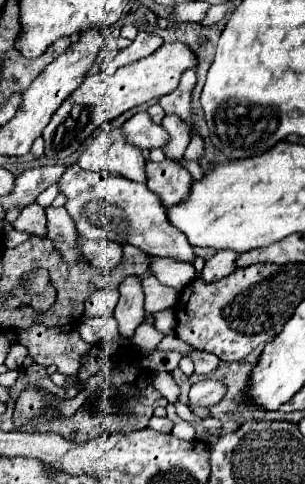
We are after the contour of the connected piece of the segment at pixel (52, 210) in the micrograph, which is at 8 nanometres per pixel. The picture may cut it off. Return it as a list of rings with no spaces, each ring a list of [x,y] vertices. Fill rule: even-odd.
[[[48,207],[46,209],[48,219],[48,237],[56,243],[56,249],[60,251],[60,257],[66,265],[76,265],[80,261],[92,263],[80,249],[78,249],[78,233],[72,223],[72,217],[64,207]]]

